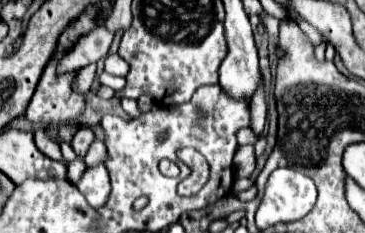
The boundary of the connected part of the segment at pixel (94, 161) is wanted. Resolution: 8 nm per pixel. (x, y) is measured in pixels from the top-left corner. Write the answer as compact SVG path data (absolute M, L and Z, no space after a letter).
M94 141L92 145L90 145L90 151L86 153L86 157L84 157L84 161L86 161L86 165L98 165L98 163L104 163L106 161L106 157L108 157L108 151L106 151L106 145L102 143L102 141Z

